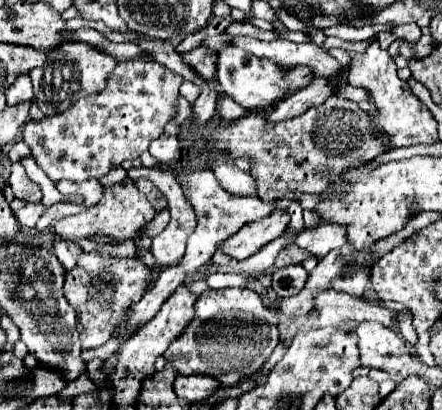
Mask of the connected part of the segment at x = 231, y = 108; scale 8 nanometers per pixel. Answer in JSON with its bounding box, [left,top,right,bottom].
[216,92,246,122]

